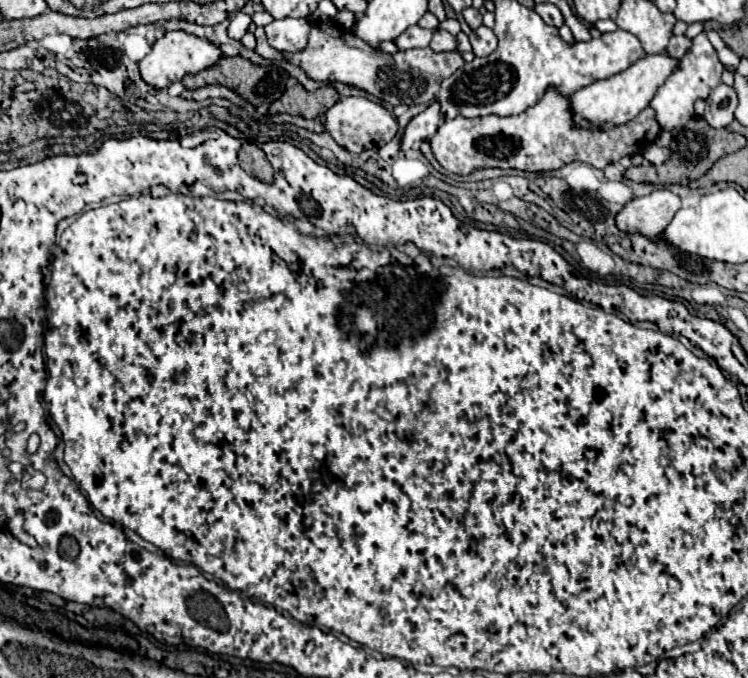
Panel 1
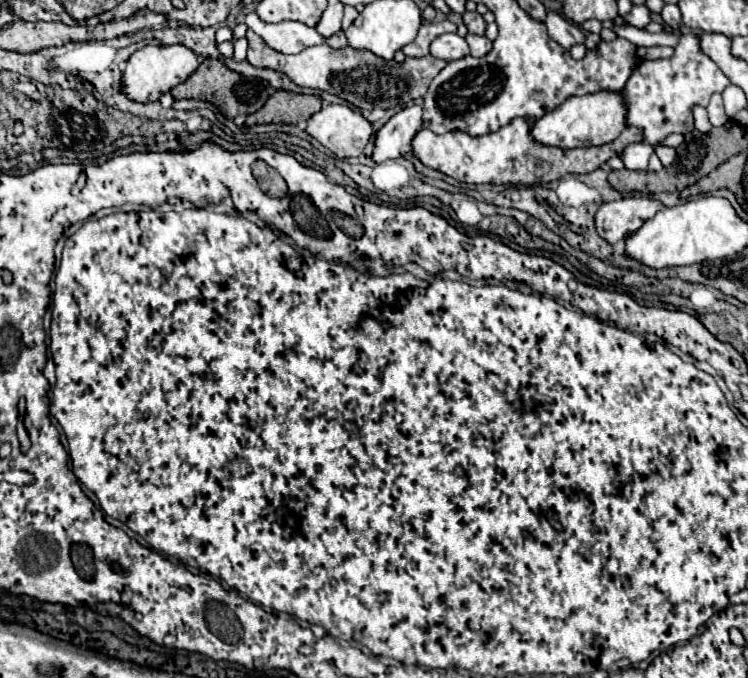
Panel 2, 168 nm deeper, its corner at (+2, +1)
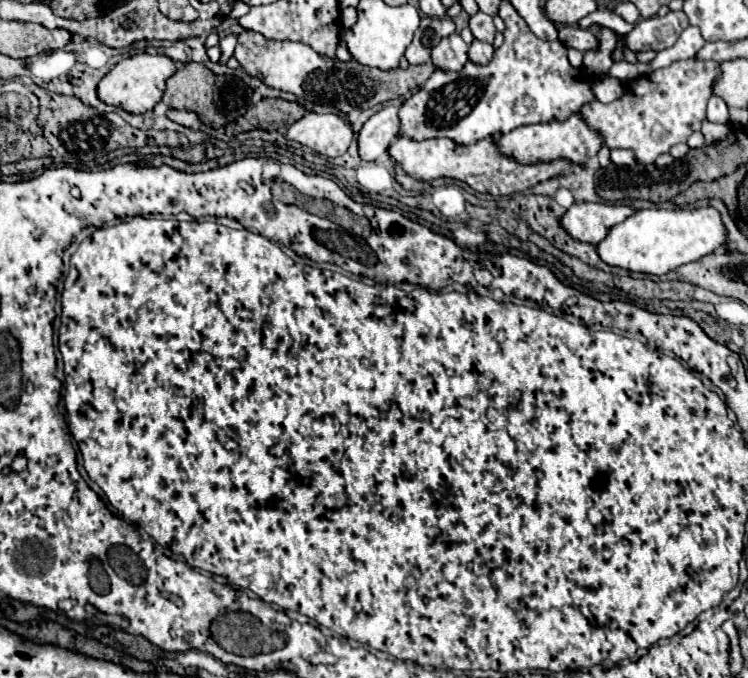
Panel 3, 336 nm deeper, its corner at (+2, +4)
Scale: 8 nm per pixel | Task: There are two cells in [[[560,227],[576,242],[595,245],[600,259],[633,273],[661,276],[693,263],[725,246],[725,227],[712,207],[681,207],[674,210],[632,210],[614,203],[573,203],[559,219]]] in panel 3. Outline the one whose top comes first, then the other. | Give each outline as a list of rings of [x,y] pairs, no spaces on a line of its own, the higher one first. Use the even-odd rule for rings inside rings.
[[[573,203],[560,216],[560,227],[576,242],[596,245],[608,235],[613,225],[622,223],[635,211],[627,205],[614,203]]]
[[[681,207],[674,210],[636,210],[634,214],[613,225],[608,235],[596,244],[600,259],[633,273],[661,276],[678,267],[693,263],[704,255],[725,246],[725,227],[718,211],[712,207]]]

